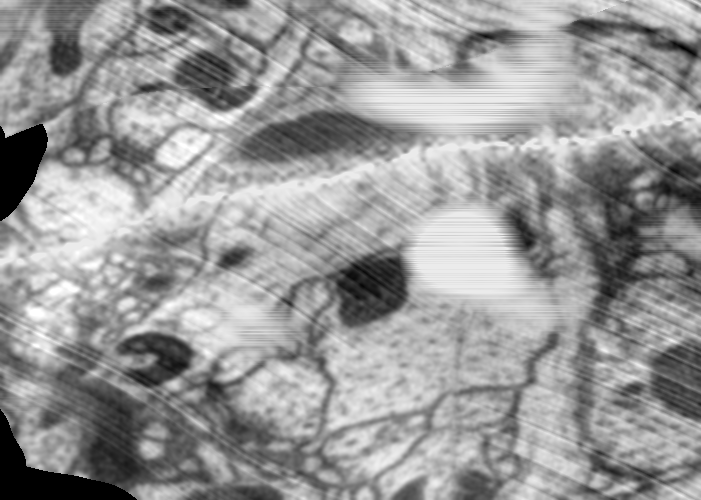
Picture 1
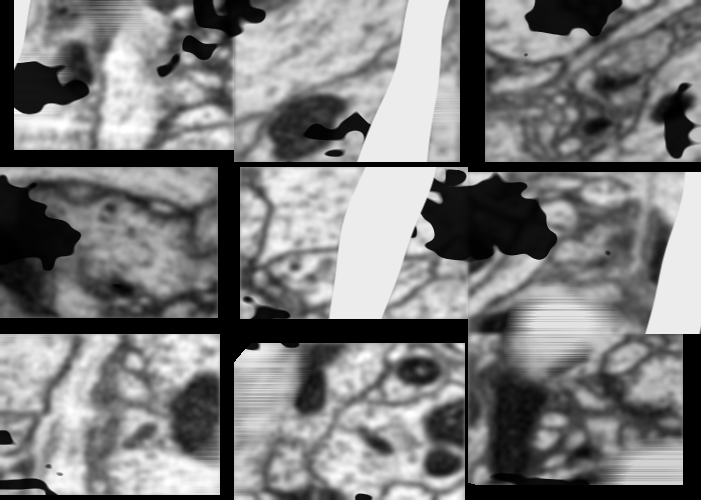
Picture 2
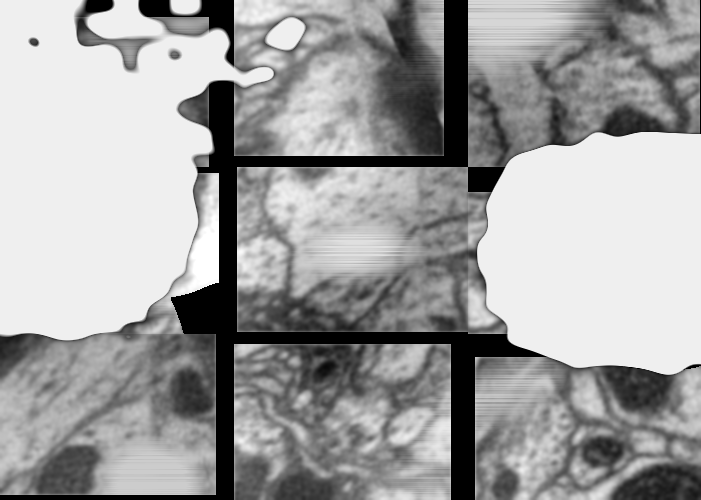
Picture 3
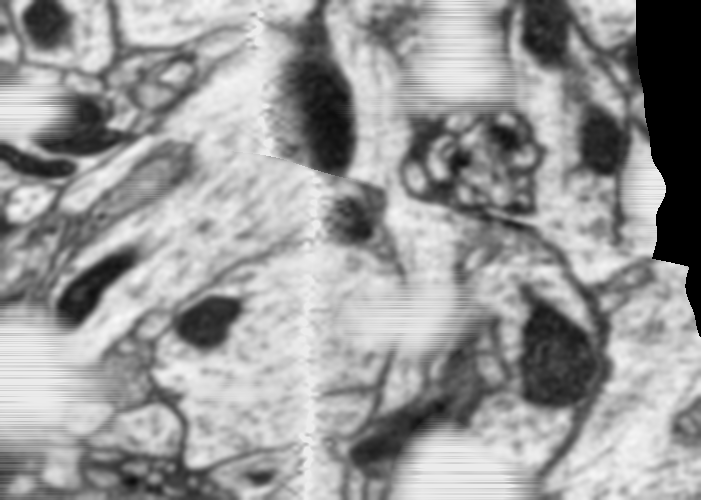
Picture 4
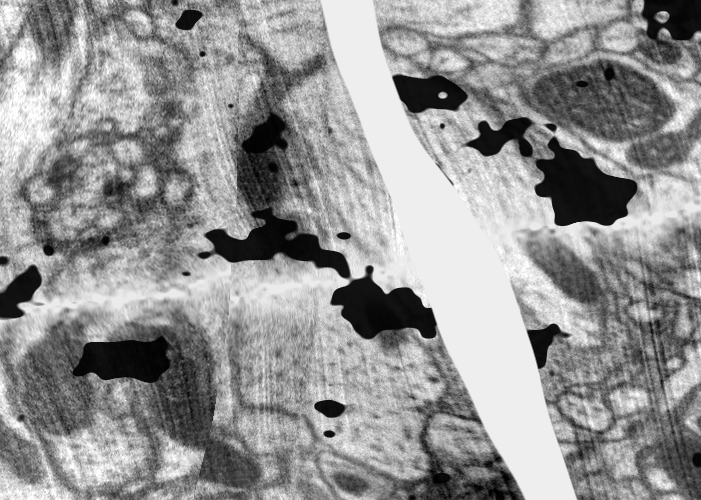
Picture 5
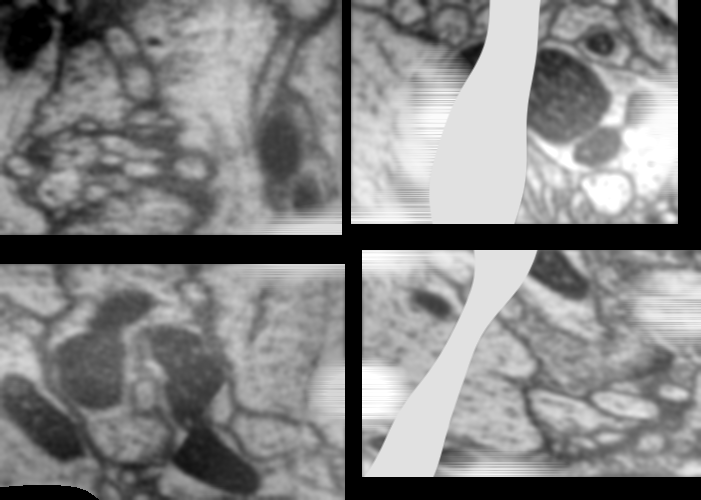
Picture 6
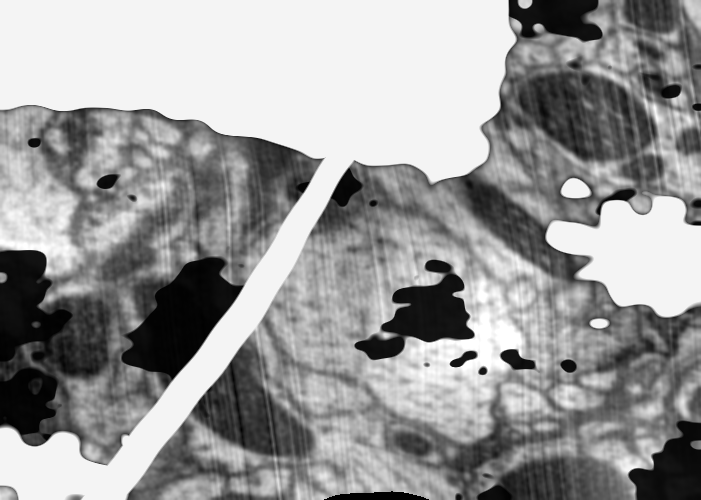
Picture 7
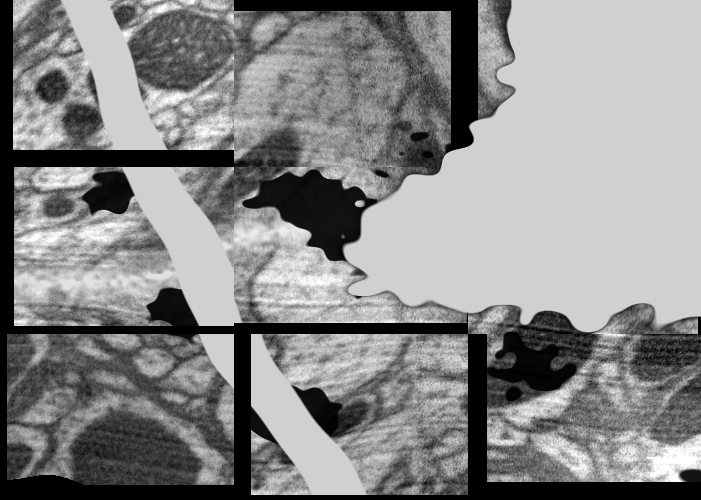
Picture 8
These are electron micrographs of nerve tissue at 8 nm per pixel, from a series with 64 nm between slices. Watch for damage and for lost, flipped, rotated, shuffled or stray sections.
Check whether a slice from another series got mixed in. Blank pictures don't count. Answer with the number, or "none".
none

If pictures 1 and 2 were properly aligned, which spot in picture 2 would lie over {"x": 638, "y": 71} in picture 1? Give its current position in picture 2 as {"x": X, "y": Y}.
{"x": 133, "y": 240}

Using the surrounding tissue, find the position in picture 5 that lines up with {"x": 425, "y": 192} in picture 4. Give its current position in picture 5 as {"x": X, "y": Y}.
{"x": 163, "y": 212}

